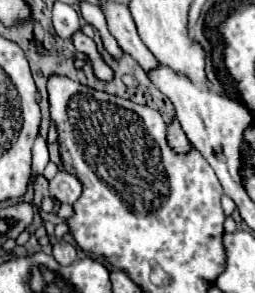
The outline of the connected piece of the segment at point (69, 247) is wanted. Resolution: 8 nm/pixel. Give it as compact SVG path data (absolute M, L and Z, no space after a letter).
M59 240L53 244L53 256L59 264L71 264L77 260L77 250L73 244L65 242L65 240Z

